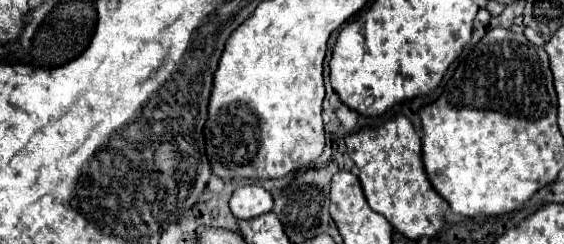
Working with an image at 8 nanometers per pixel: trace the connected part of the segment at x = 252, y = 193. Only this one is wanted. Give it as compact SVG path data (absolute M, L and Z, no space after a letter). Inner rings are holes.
M249 184L249 186L241 186L233 192L233 196L229 200L229 208L235 218L247 220L247 218L255 218L265 212L271 212L273 198L259 184Z

